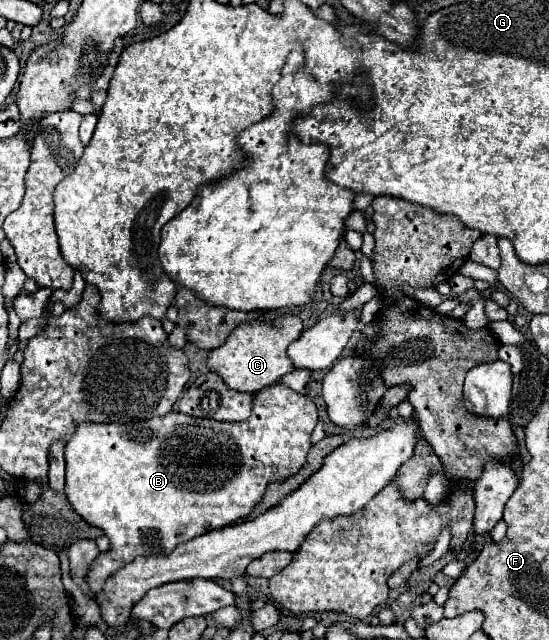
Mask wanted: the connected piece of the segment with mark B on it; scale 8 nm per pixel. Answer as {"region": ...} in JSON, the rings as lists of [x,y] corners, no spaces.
{"region":[[[272,385],[254,395],[252,409],[252,415],[240,423],[168,413],[164,419],[154,417],[128,425],[80,423],[76,427],[72,439],[64,447],[64,493],[72,511],[92,527],[100,527],[112,543],[112,549],[98,555],[86,571],[86,583],[92,593],[98,593],[112,573],[138,555],[168,553],[180,543],[248,517],[262,499],[268,483],[276,481],[276,477],[288,477],[304,465],[312,447],[310,433],[318,421],[312,399],[284,385]]]}

